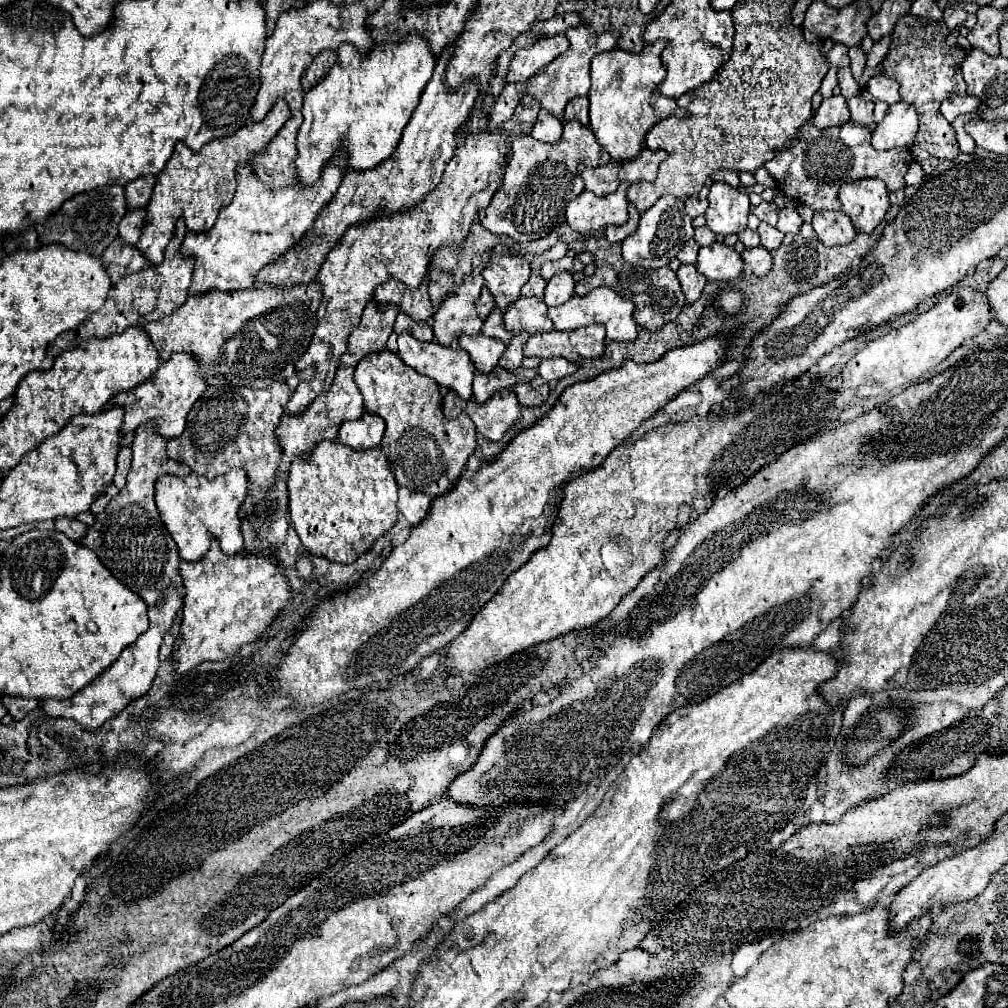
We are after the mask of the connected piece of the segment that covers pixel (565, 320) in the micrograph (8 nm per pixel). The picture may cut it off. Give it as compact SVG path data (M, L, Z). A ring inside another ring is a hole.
M595 287L583 297L573 297L559 307L549 307L549 319L557 331L573 331L577 327L587 327L593 323L601 323L607 329L607 341L635 341L639 327L633 319L633 303L629 299L621 299L607 287Z

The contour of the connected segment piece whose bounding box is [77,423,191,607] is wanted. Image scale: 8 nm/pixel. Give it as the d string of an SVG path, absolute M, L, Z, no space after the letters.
M151 423L139 427L133 437L133 461L131 471L127 475L127 485L109 501L103 513L95 517L95 523L89 527L87 535L77 541L81 547L89 547L97 553L99 561L133 593L137 593L147 607L153 607L167 589L181 589L179 577L179 553L177 545L167 533L163 521L159 519L159 511L153 499L155 481L161 475L183 477L189 475L189 467L177 461L167 459L165 455L167 439L151 431Z

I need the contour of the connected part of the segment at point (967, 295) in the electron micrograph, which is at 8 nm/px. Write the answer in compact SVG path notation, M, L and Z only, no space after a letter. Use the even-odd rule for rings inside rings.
M963 289L963 293L953 291L947 295L947 299L933 305L931 311L867 343L843 367L845 373L841 389L855 389L859 397L877 397L881 393L913 383L929 369L945 361L965 339L979 335L993 319L995 311L991 311L991 305L987 303L987 295L983 291L975 289Z

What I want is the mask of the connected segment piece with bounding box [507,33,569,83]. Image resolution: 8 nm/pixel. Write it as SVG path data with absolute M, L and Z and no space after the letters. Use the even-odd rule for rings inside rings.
M565 33L537 35L537 41L531 47L515 51L507 71L507 83L525 83L541 67L545 67L563 51L567 51L567 47L569 47L569 39L565 37Z

